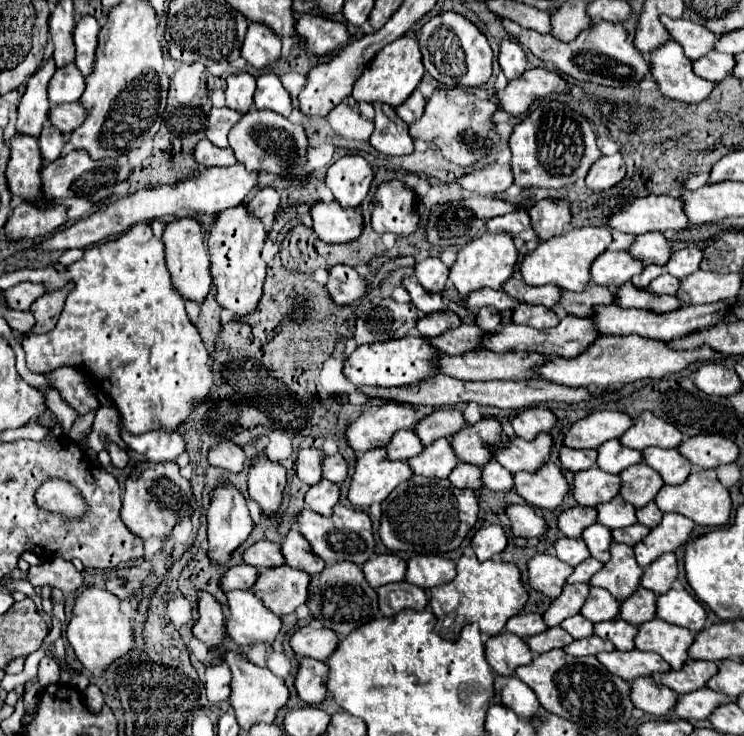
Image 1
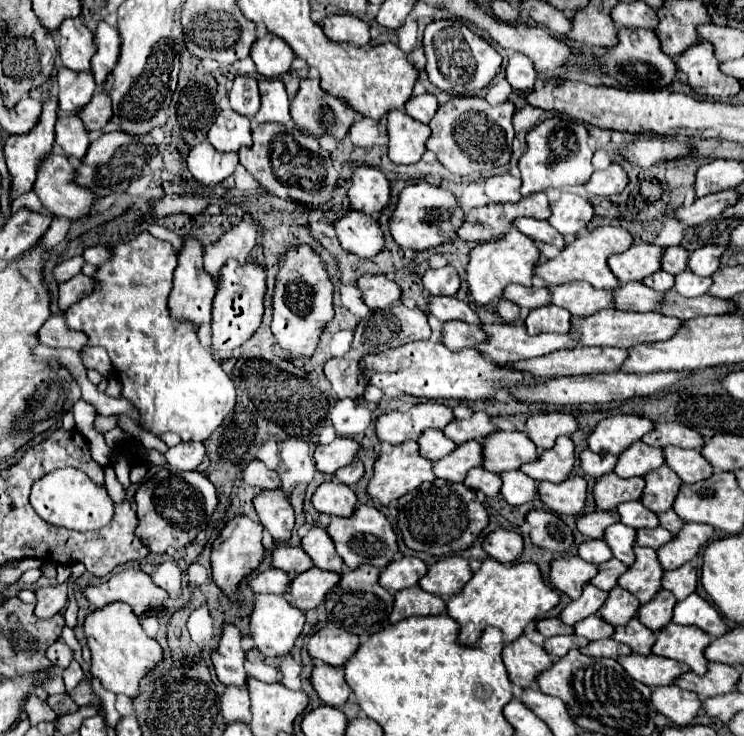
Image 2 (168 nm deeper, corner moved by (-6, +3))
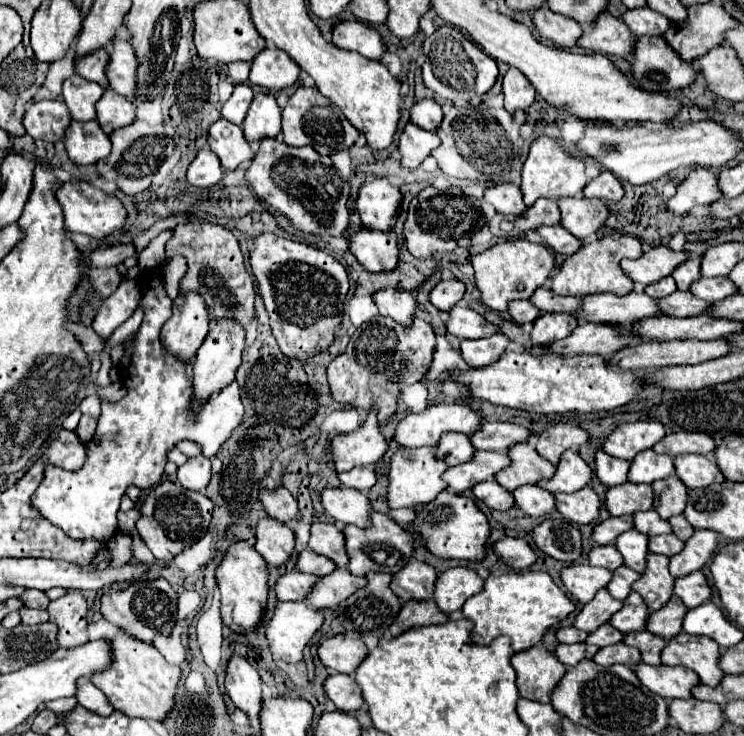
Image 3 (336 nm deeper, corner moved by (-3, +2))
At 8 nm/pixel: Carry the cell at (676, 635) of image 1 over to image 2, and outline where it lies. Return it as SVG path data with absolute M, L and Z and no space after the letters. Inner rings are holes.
M668 623L664 629L656 631L656 643L652 647L654 655L670 657L686 663L694 673L706 673L708 661L704 659L704 649L708 647L710 637L698 627L682 627Z

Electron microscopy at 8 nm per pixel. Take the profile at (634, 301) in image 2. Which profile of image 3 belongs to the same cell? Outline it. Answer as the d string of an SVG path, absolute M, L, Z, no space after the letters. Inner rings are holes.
M677 290L671 296L661 298L659 306L661 306L661 310L665 314L669 314L669 316L681 316L683 318L683 316L701 316L707 310L711 310L713 304L705 302L705 300L697 298L697 296L693 296L689 292Z

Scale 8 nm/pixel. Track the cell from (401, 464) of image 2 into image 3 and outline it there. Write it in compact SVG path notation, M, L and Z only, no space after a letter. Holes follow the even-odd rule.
M421 446L421 448L399 448L395 456L391 458L391 468L389 468L389 508L413 508L419 504L433 502L433 498L441 492L447 490L449 486L443 482L443 472L447 470L445 462L435 456L435 448L431 446Z

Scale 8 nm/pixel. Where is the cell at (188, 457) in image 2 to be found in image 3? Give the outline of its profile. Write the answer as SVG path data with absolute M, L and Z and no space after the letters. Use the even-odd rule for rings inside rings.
M205 456L191 458L187 464L179 466L177 478L185 490L203 492L211 480L211 460Z

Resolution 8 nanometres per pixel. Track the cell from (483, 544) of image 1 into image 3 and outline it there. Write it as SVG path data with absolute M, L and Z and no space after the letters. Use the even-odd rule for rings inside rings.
M503 538L493 548L495 554L513 570L527 570L537 562L535 550L523 538Z

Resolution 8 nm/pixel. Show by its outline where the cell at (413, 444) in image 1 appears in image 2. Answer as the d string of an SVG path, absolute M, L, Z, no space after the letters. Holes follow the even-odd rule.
M424 429L424 433L420 435L420 441L416 443L420 445L420 455L428 457L430 461L438 461L440 457L456 449L456 443L446 439L444 433L438 429Z

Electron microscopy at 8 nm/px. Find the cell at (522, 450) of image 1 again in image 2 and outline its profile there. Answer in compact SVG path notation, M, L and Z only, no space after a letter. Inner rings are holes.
M558 437L552 449L544 449L536 461L522 465L520 471L524 471L528 477L536 481L560 483L572 473L572 467L574 467L574 443L570 441L570 437Z

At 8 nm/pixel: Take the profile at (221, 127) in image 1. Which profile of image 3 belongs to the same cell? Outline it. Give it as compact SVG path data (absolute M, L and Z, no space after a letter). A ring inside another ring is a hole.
M217 120L209 128L209 146L219 156L223 168L235 170L237 166L253 160L253 150L237 124L227 120Z

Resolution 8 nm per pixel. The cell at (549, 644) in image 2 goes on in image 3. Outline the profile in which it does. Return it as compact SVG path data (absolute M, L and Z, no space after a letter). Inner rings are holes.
M559 644L555 650L555 656L565 666L577 666L577 662L585 658L593 658L597 650L599 650L597 646L589 646L589 644Z

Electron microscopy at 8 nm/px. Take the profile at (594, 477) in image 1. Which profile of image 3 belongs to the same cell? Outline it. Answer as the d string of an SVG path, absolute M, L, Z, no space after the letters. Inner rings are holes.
M625 482L607 490L605 506L611 516L625 516L639 510L653 510L653 498L653 488L649 484Z

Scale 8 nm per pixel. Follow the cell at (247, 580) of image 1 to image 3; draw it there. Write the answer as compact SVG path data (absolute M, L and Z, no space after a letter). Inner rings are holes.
M293 570L277 580L275 592L279 600L307 600L309 590L313 590L317 576Z

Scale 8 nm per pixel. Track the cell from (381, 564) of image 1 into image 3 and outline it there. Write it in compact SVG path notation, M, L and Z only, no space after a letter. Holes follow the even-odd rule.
M409 562L401 572L393 576L391 590L403 600L431 600L437 572L425 562Z

